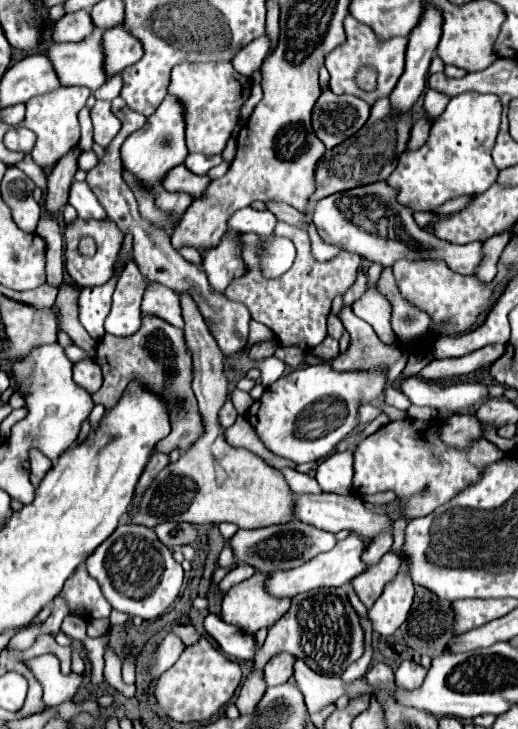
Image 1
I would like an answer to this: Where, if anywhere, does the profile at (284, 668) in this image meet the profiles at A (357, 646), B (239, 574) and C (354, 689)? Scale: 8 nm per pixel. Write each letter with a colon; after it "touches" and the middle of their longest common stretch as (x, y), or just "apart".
A: touches (276, 654)
B: apart
C: touches (292, 668)

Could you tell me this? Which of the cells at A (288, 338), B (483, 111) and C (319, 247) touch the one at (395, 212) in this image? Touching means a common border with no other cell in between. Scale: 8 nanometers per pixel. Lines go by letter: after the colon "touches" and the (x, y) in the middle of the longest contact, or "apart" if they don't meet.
A: touches (354, 252)
B: touches (396, 198)
C: touches (323, 239)

